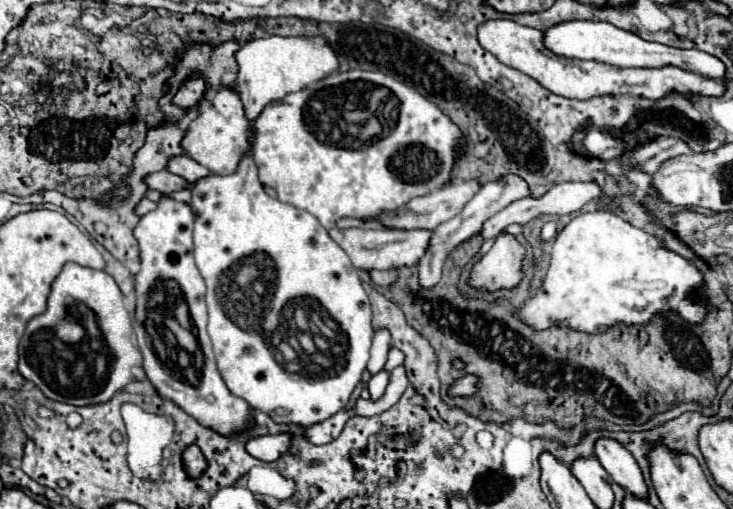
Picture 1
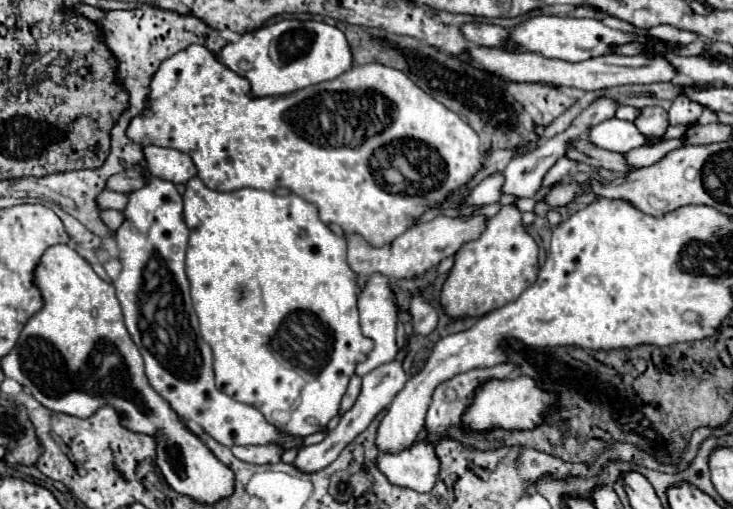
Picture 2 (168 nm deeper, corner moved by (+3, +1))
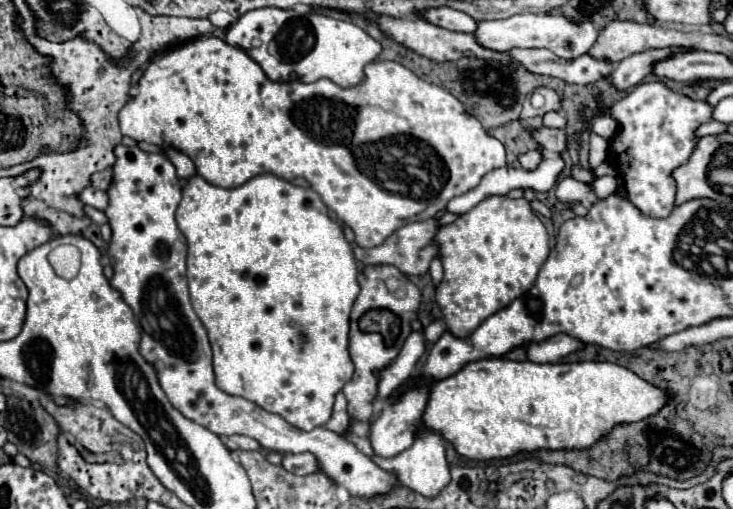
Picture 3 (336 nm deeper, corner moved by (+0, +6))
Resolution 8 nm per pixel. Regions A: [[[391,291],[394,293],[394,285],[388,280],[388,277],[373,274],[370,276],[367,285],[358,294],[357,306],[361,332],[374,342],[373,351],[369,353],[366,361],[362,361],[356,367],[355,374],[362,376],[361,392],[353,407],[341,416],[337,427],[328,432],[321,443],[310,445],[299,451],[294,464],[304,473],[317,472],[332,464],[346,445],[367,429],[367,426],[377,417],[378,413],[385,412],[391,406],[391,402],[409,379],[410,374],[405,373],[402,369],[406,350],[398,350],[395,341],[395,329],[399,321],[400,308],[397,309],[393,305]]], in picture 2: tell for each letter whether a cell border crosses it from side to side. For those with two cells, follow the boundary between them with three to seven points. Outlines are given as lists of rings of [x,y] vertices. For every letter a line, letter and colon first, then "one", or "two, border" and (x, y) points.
A: two, border (398, 350), (394, 358), (389, 362), (379, 364), (362, 376)

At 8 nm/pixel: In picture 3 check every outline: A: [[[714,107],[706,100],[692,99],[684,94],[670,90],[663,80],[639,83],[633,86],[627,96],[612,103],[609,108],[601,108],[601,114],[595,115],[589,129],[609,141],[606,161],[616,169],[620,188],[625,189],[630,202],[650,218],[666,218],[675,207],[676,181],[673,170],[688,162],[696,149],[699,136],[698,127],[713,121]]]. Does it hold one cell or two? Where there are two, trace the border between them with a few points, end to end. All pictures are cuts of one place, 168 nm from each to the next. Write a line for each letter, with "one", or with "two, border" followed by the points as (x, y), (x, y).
A: two, border (601, 114), (609, 115), (617, 124), (613, 136), (608, 140)

